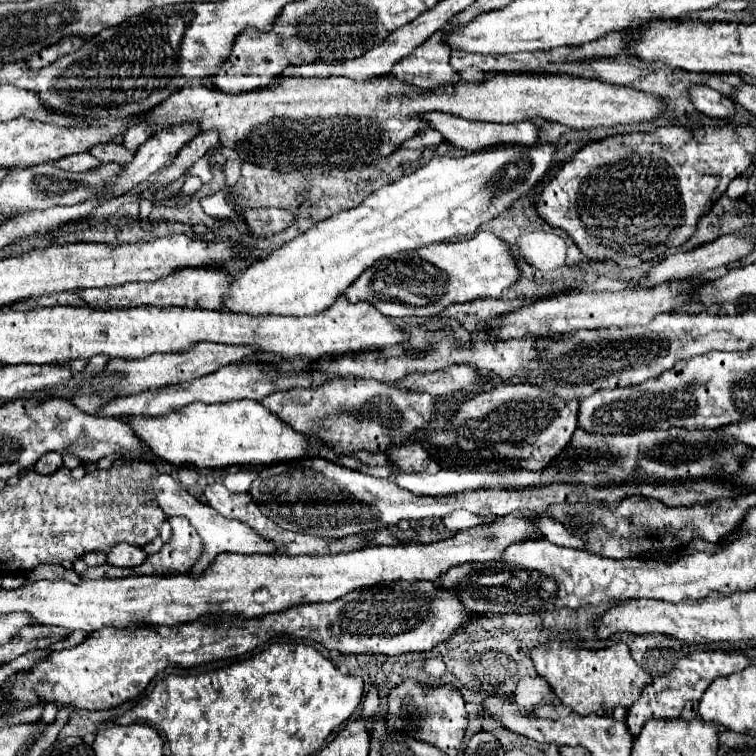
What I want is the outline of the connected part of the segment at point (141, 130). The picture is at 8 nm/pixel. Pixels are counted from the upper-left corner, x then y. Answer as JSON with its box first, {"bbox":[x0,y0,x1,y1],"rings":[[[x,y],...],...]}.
{"bbox":[125,125,151,151],"rings":[[[133,125],[125,131],[125,149],[129,151],[137,151],[139,145],[145,143],[145,139],[149,139],[151,135],[151,129],[147,125]]]}

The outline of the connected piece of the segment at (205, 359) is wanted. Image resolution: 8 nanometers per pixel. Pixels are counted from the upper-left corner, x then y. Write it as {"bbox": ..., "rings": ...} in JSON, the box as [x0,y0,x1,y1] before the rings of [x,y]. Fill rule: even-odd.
{"bbox":[105,341,261,395],"rings":[[[199,341],[195,343],[191,349],[187,351],[179,351],[179,353],[153,353],[149,357],[143,359],[121,359],[121,357],[113,357],[105,369],[109,371],[121,371],[127,373],[127,379],[121,381],[121,385],[117,389],[113,389],[113,395],[133,395],[139,391],[147,391],[153,387],[165,387],[171,383],[181,383],[181,381],[189,381],[189,379],[197,379],[197,377],[205,377],[209,373],[215,373],[217,369],[243,361],[251,355],[259,355],[261,351],[249,345],[221,345],[221,343],[209,343],[209,341]]]}

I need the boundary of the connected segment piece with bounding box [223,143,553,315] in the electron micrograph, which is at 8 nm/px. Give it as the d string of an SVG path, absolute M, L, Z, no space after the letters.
M503 145L485 153L471 153L459 159L451 157L433 157L427 165L419 167L415 173L381 187L371 193L359 207L345 209L325 221L315 223L305 233L287 241L283 247L269 253L265 259L251 263L241 271L229 285L229 293L223 297L225 311L231 313L291 313L291 315L317 315L329 309L347 287L355 283L355 279L369 269L375 261L383 257L391 257L395 253L405 253L409 249L419 249L431 243L449 241L453 237L473 237L477 227L501 215L513 201L517 201L523 193L527 193L537 181L541 181L547 169L553 163L553 147L551 145L533 145L533 147L517 147Z

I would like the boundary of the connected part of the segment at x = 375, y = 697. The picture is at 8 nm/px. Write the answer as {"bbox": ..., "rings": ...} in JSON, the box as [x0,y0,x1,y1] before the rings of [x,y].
{"bbox":[363,687,379,717],"rings":[[[369,687],[367,689],[363,711],[371,711],[371,717],[375,717],[379,713],[379,693],[377,693],[377,687]]]}

